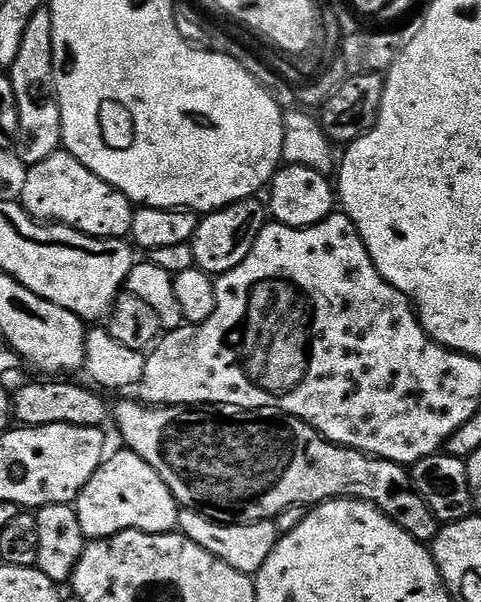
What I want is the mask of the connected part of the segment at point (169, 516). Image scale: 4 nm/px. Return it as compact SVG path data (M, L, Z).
M121 448L118 454L110 453L106 457L95 476L91 476L91 480L87 480L87 484L79 492L75 509L79 516L79 528L83 528L85 537L89 540L110 538L128 530L142 530L148 534L171 534L178 529L179 503L175 500L171 488L163 484L159 472L155 472L155 468L147 464L147 460L143 460L128 448Z

